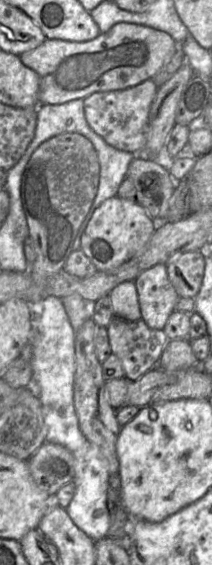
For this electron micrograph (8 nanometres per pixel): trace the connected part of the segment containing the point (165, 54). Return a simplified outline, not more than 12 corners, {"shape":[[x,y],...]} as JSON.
{"shape":[[117,23],[85,42],[20,55],[39,104],[151,79],[176,50],[166,32]]}

